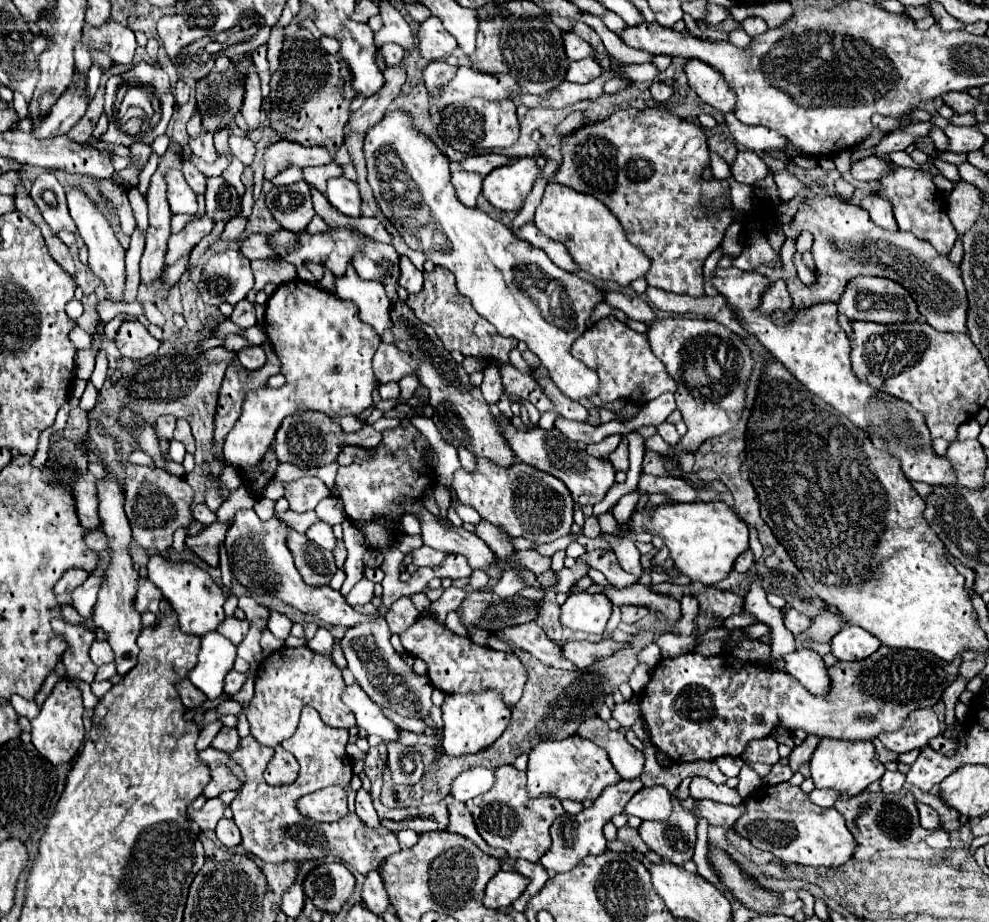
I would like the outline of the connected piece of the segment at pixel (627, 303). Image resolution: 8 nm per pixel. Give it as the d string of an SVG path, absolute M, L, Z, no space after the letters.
M608 292L604 302L608 302L612 308L622 310L632 320L640 320L640 322L646 322L646 324L650 324L654 320L654 310L650 308L650 304L646 304L638 296L632 298L632 296L622 294L622 292Z

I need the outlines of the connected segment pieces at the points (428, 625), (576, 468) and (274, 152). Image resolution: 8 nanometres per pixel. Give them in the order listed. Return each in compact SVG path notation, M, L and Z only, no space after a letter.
M430 612L422 614L406 632L402 632L400 640L408 654L426 662L431 684L446 694L478 694L494 690L502 696L508 708L516 706L522 696L522 688L526 684L526 670L516 654L482 648L466 636L458 636L448 630L446 624L434 618Z
M502 412L496 416L496 424L498 424L504 440L508 442L510 450L514 452L516 462L526 462L538 470L550 472L552 476L560 478L568 486L568 490L572 492L574 502L578 502L582 506L586 506L586 504L594 506L604 498L608 488L614 484L614 474L616 474L614 466L610 466L608 462L604 462L600 458L588 456L582 446L568 440L560 430L556 430L556 428L542 430L542 428L530 428L530 426L516 428L510 422L510 418Z
M280 140L264 150L264 178L272 180L282 170L292 166L306 168L306 166L322 166L328 162L332 162L332 156L326 154L322 148L302 148L300 144Z

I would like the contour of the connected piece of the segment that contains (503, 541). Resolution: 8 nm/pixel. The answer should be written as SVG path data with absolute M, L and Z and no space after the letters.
M482 520L482 522L476 526L475 534L491 548L498 559L508 560L517 551L510 544L508 534L506 534L502 528L494 526L494 524L486 524L486 520Z

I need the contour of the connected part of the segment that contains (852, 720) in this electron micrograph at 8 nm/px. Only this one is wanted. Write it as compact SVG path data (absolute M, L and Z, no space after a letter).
M880 646L878 652L858 662L836 662L828 668L830 690L826 696L810 694L798 680L776 668L764 668L732 654L702 656L698 652L682 654L676 658L664 658L652 672L650 682L640 698L642 716L648 724L650 740L658 750L670 756L674 762L696 762L696 760L716 760L718 756L742 756L748 742L772 736L778 728L788 732L804 730L808 736L836 738L848 742L872 740L880 732L892 732L902 726L902 720L918 708L930 708L940 698L942 692L956 680L962 660L946 664L928 652L896 650Z

